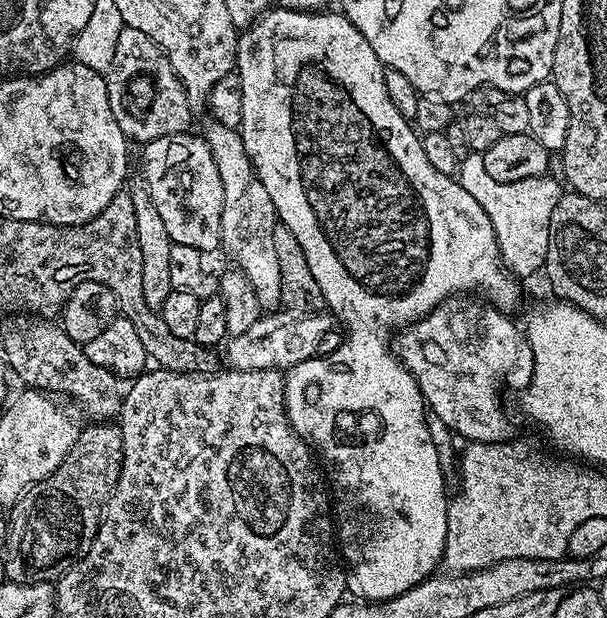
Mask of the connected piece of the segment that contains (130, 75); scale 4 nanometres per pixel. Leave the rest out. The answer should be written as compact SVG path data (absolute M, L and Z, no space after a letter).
M124 26L121 38L117 38L117 50L113 54L113 66L105 73L109 90L109 110L113 110L113 118L117 118L117 126L127 135L128 141L146 142L162 136L177 136L188 131L191 124L192 101L187 99L187 91L177 78L173 66L169 66L169 58L158 44L152 42L141 30L133 30Z

